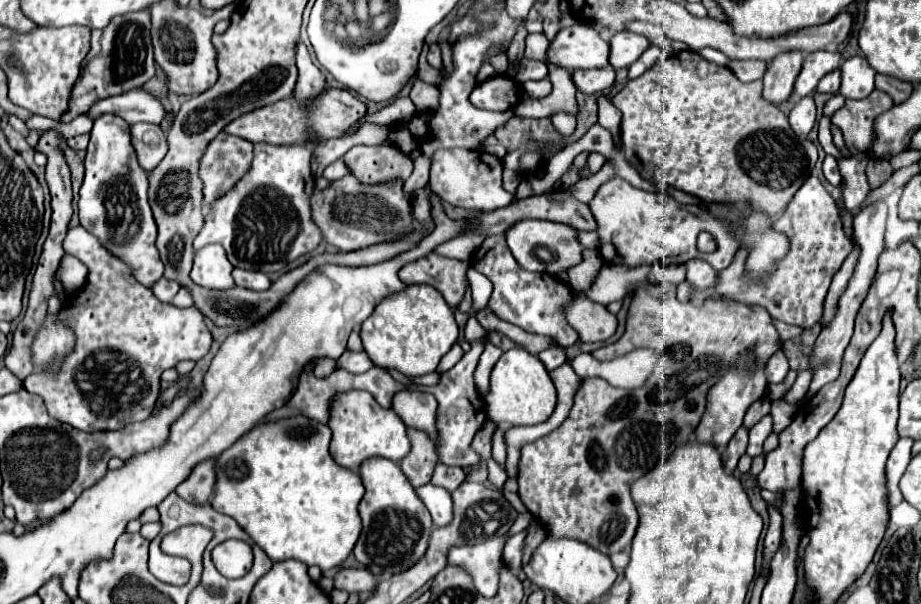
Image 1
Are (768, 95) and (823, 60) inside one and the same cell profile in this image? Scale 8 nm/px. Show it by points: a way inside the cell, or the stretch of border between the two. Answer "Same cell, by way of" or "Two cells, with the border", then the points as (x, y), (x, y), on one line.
Two cells, with the border (794, 97), (795, 81), (797, 80), (799, 73), (801, 73), (801, 69), (803, 68), (804, 54)

